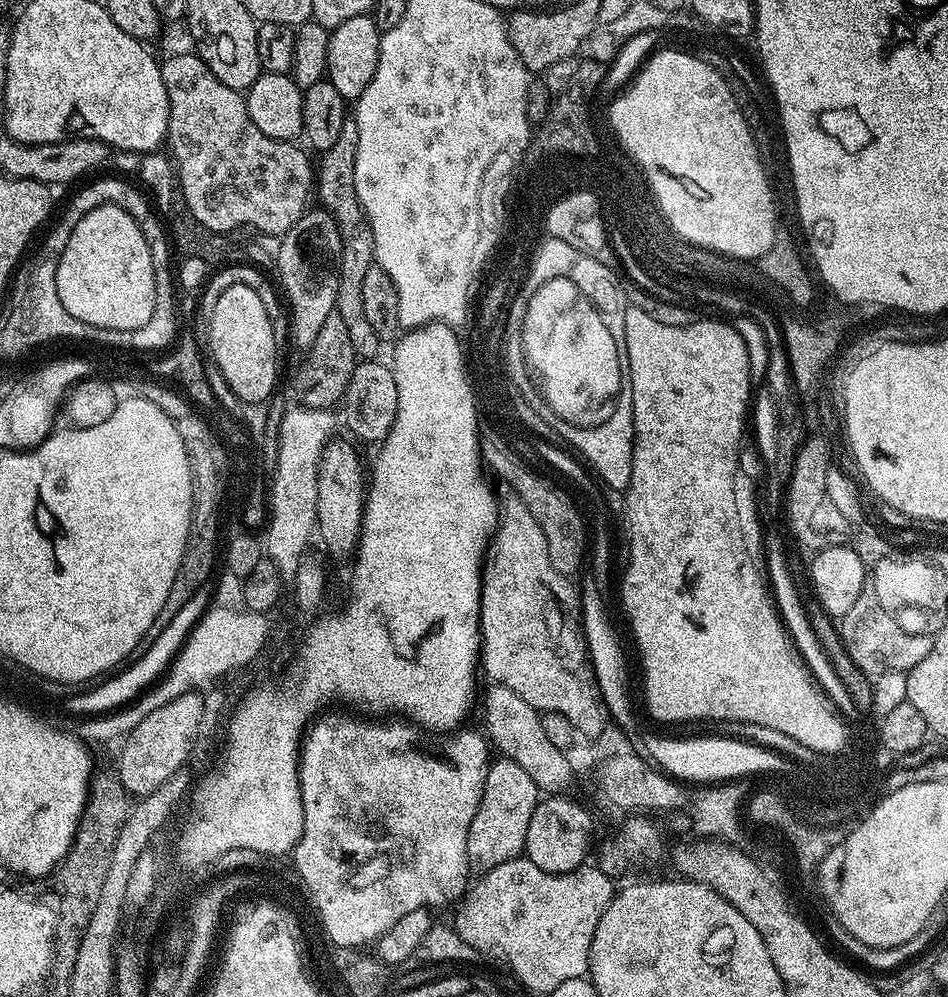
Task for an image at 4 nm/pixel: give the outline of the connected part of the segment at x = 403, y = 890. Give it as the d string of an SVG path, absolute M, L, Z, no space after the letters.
M332 712L321 715L307 729L300 750L300 793L304 825L302 834L294 849L296 872L304 879L304 888L315 890L320 901L321 912L324 912L332 936L340 943L352 944L356 941L371 939L376 942L385 935L399 919L405 918L410 911L426 908L436 910L439 904L455 905L467 893L470 887L470 869L466 854L466 838L474 814L478 814L482 802L482 790L486 786L486 774L490 763L490 744L483 731L464 732L456 730L451 734L429 734L425 729L404 718L388 718L383 724L380 718L355 720L344 712Z

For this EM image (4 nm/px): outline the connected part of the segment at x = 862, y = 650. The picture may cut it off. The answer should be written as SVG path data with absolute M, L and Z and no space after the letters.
M872 586L865 587L864 592L858 594L854 606L850 606L850 610L839 617L838 627L842 642L846 650L850 650L850 658L854 658L856 665L868 676L875 678L887 672L906 674L911 668L918 666L918 662L922 662L926 654L930 654L932 636L907 632L895 618L897 617L891 611L883 608Z

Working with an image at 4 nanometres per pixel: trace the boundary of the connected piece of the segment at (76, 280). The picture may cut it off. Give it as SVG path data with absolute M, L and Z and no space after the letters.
M113 204L98 206L74 226L70 234L70 242L66 242L66 250L62 250L58 270L58 298L62 298L62 306L74 314L82 322L90 326L109 328L110 330L132 330L145 326L154 313L156 301L156 280L154 278L154 262L150 254L150 246L134 218Z

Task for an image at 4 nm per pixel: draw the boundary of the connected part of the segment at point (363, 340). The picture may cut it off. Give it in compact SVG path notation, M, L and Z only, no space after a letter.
M350 118L342 126L342 134L334 141L334 146L319 157L318 167L314 172L314 192L320 195L322 208L331 213L336 220L341 234L341 254L339 261L339 278L335 311L342 314L342 322L346 322L346 330L350 334L350 343L354 346L357 357L361 361L377 359L381 354L382 337L376 333L376 324L370 315L364 295L362 294L362 278L366 278L366 270L374 266L376 247L374 234L368 224L368 215L358 202L358 194L354 190L354 158L358 146L358 126L355 119Z

